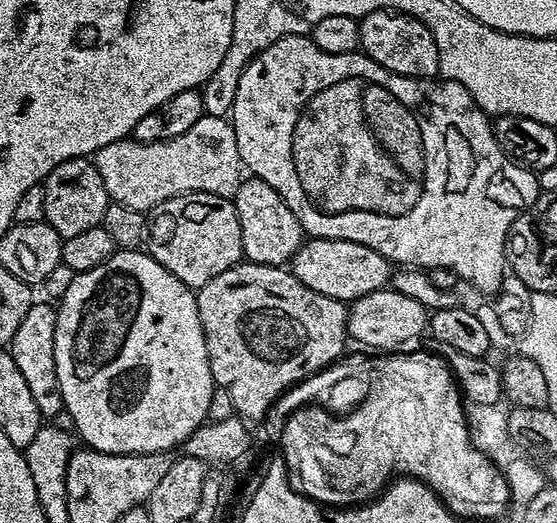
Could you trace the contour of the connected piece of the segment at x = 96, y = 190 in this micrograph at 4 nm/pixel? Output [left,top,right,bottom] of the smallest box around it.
[42,158,110,240]

